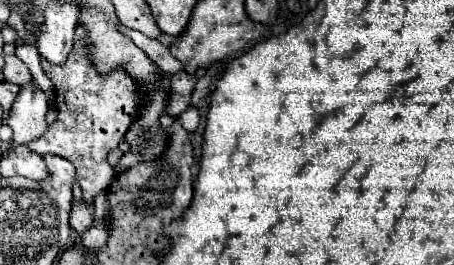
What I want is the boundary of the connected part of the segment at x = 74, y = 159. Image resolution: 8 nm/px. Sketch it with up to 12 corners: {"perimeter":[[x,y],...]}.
{"perimeter":[[86,27],[42,71],[58,117],[28,147],[76,169],[84,199],[114,179],[106,155],[138,115],[122,67],[98,75]]}

